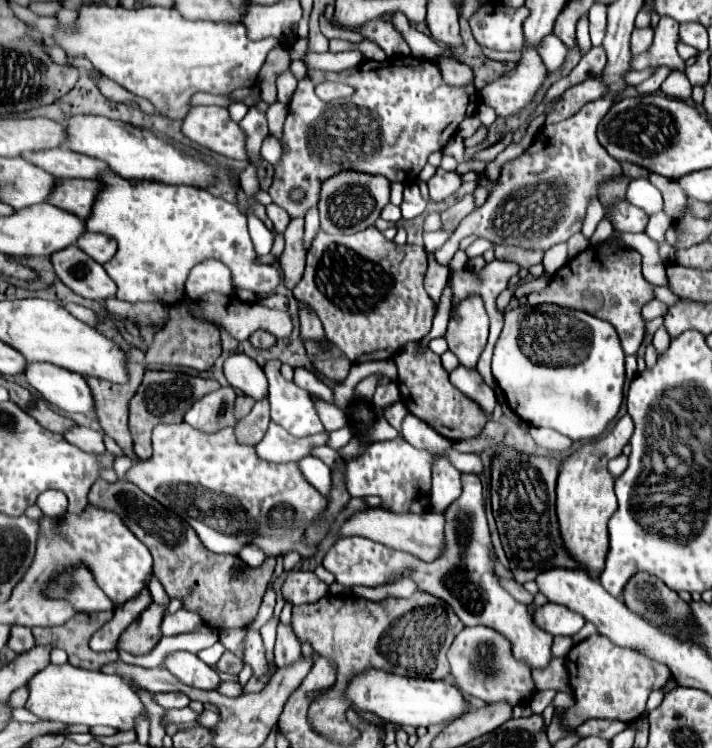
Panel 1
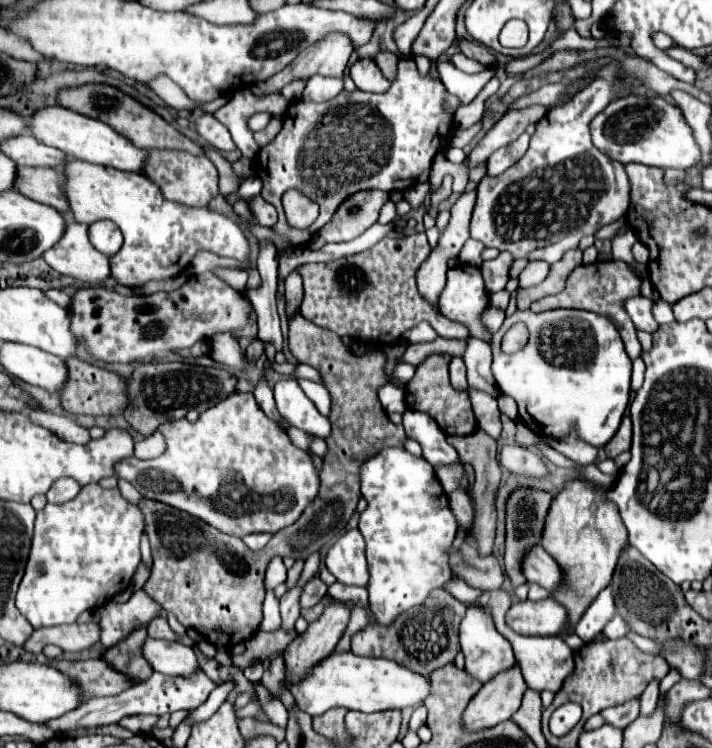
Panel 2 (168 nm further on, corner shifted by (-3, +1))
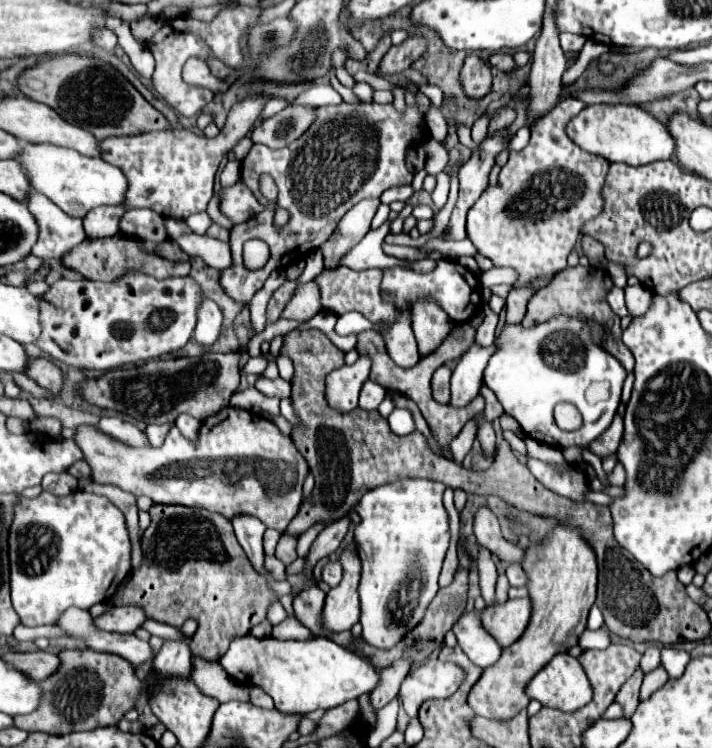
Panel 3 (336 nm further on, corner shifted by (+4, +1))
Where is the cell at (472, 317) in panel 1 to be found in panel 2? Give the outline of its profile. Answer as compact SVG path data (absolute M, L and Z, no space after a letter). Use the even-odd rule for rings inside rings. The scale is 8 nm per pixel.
M471 337L463 361L467 365L469 389L479 389L493 397L499 397L499 389L491 373L491 345L487 341L479 341Z

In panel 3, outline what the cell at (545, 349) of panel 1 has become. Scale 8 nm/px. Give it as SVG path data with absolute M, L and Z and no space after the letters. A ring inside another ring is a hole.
M556 315L532 327L506 323L494 345L496 351L484 371L484 383L494 391L504 411L520 423L528 437L558 449L584 449L610 427L620 405L626 371L616 357L592 341L586 319ZM560 401L578 407L584 419L580 429L570 433L558 429L552 413L554 405Z

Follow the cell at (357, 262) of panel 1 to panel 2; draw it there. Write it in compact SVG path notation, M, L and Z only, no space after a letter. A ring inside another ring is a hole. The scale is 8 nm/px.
M413 233L401 239L383 239L371 251L339 261L305 263L297 269L305 285L301 315L341 337L351 335L357 341L373 343L377 347L397 341L403 331L415 327L423 319L427 319L441 337L465 339L469 337L469 329L463 323L443 317L417 293L415 271L419 269L419 263L427 259L427 253L431 253L427 235Z

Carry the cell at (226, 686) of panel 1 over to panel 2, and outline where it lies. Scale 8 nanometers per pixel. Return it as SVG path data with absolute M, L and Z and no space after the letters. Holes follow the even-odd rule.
M197 669L191 677L171 677L171 675L163 675L163 673L153 673L147 681L137 683L137 685L125 689L119 695L113 695L113 697L93 697L87 703L81 703L81 707L77 707L75 711L69 711L67 715L63 715L59 719L49 721L47 725L53 731L67 731L67 729L75 729L75 727L99 727L99 725L119 723L123 717L137 715L137 713L165 715L165 713L173 713L173 711L179 711L179 709L193 711L201 703L205 703L205 699L209 697L209 693L215 687L217 685L201 669Z

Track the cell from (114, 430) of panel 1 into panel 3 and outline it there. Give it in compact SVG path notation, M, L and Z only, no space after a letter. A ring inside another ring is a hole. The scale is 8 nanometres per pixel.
M38 357L38 359L30 361L26 373L40 387L48 389L54 399L60 399L60 391L62 391L62 383L64 383L64 373L62 373L62 369L58 365L54 365L50 359Z

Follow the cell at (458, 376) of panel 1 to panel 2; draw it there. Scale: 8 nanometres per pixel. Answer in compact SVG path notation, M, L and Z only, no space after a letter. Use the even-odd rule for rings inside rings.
M469 391L471 403L473 403L473 413L477 419L477 425L491 435L493 439L499 439L501 435L501 419L499 419L499 407L497 399L483 393L483 391Z

